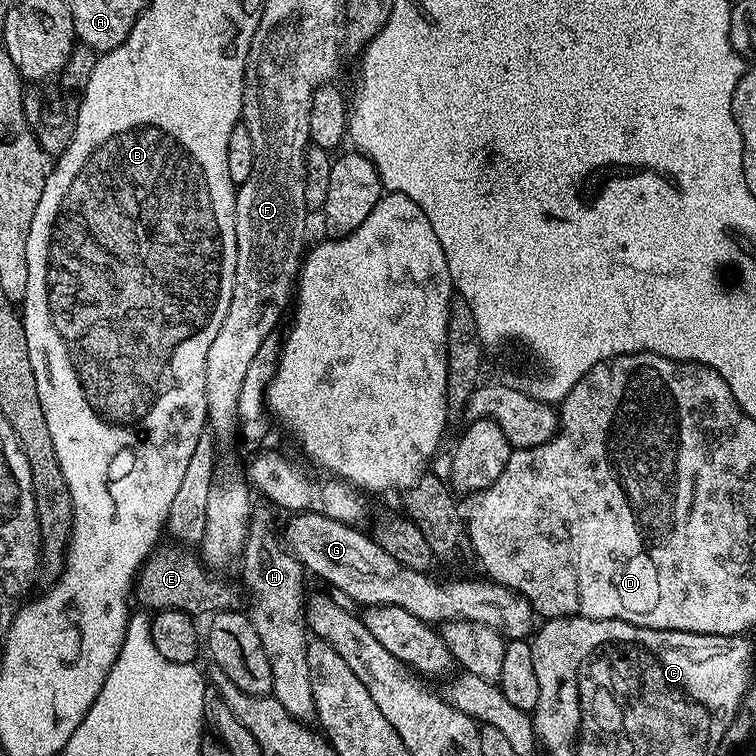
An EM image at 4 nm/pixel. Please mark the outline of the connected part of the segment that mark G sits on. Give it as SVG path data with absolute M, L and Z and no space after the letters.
M302 512L287 517L288 525L282 528L282 540L296 561L309 573L325 580L344 596L357 600L361 606L400 606L425 620L431 626L440 626L449 620L469 620L490 626L507 639L527 639L534 630L532 605L520 593L500 584L493 584L487 578L480 580L458 580L450 584L439 584L430 578L428 572L408 569L386 554L359 527L334 522L322 514Z

